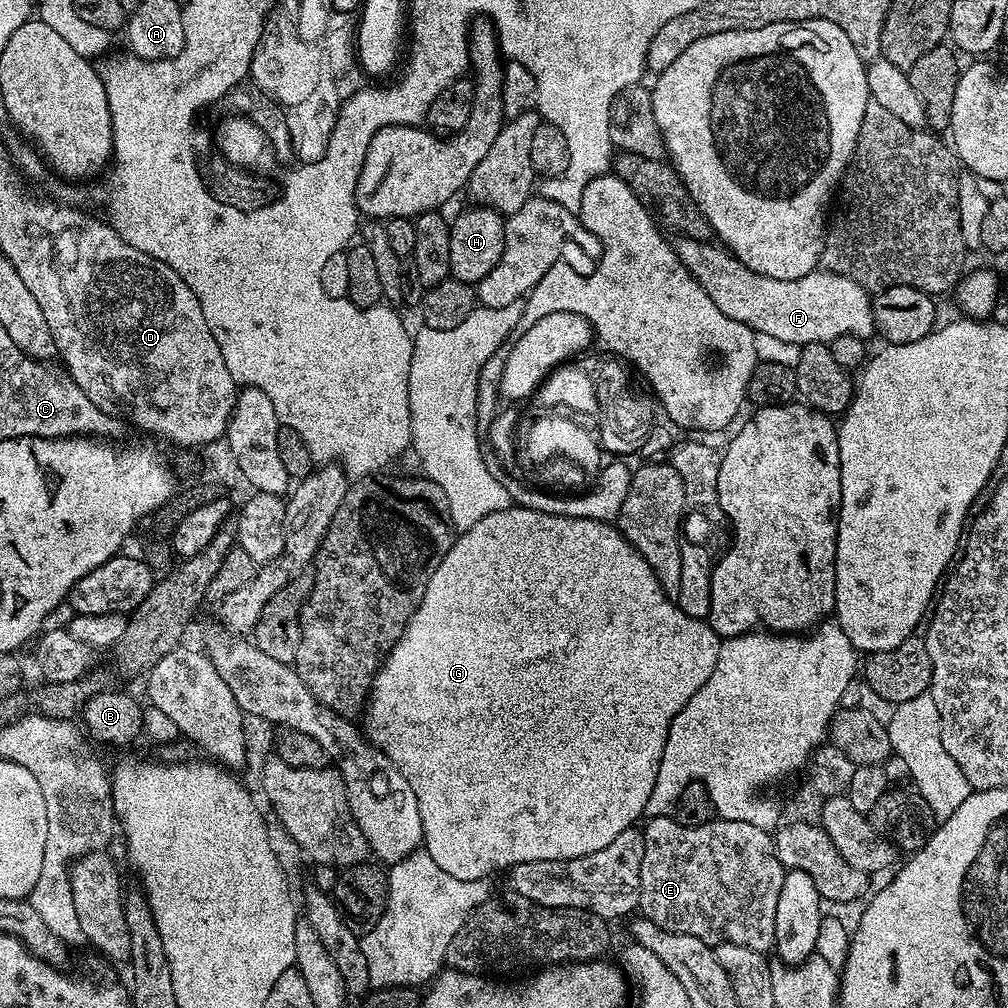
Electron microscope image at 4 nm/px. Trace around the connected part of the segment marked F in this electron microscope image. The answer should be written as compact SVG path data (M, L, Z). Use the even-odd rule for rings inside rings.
M681 235L675 239L678 258L690 270L702 290L710 294L710 302L714 302L714 306L718 306L726 318L742 322L755 333L775 334L785 342L801 346L828 344L842 334L865 338L873 335L876 326L876 315L872 312L873 297L848 276L817 270L793 280L766 278L766 274L750 270L750 266L711 239L699 240Z

